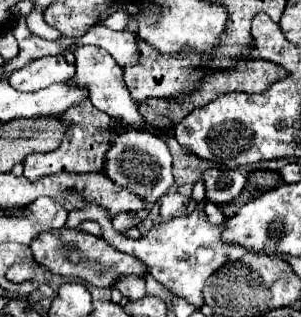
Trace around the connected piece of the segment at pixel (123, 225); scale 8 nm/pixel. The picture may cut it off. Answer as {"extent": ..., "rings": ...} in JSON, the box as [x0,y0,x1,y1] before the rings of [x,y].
{"extent":[113,213,141,233],"rings":[[[121,213],[121,215],[115,215],[113,217],[113,229],[119,231],[119,233],[125,233],[127,229],[135,227],[141,219],[139,217],[133,217],[131,213]]]}

